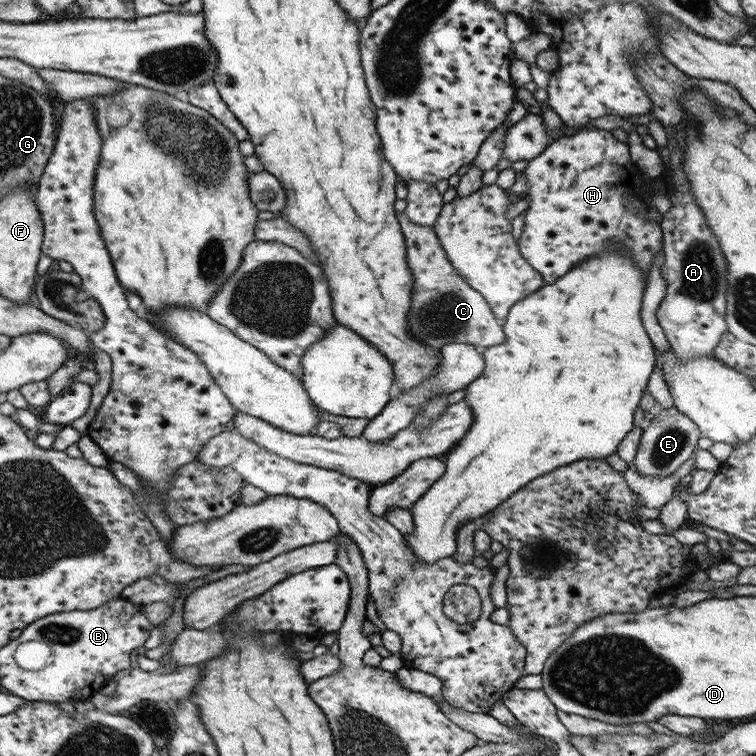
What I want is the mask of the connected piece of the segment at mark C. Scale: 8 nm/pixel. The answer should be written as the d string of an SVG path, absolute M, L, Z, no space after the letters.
M395 213L395 216L403 234L407 268L413 276L411 305L407 311L407 330L411 337L433 351L451 343L487 348L503 342L502 326L497 324L485 299L455 273L445 251L439 246L434 229L411 223L405 213Z

